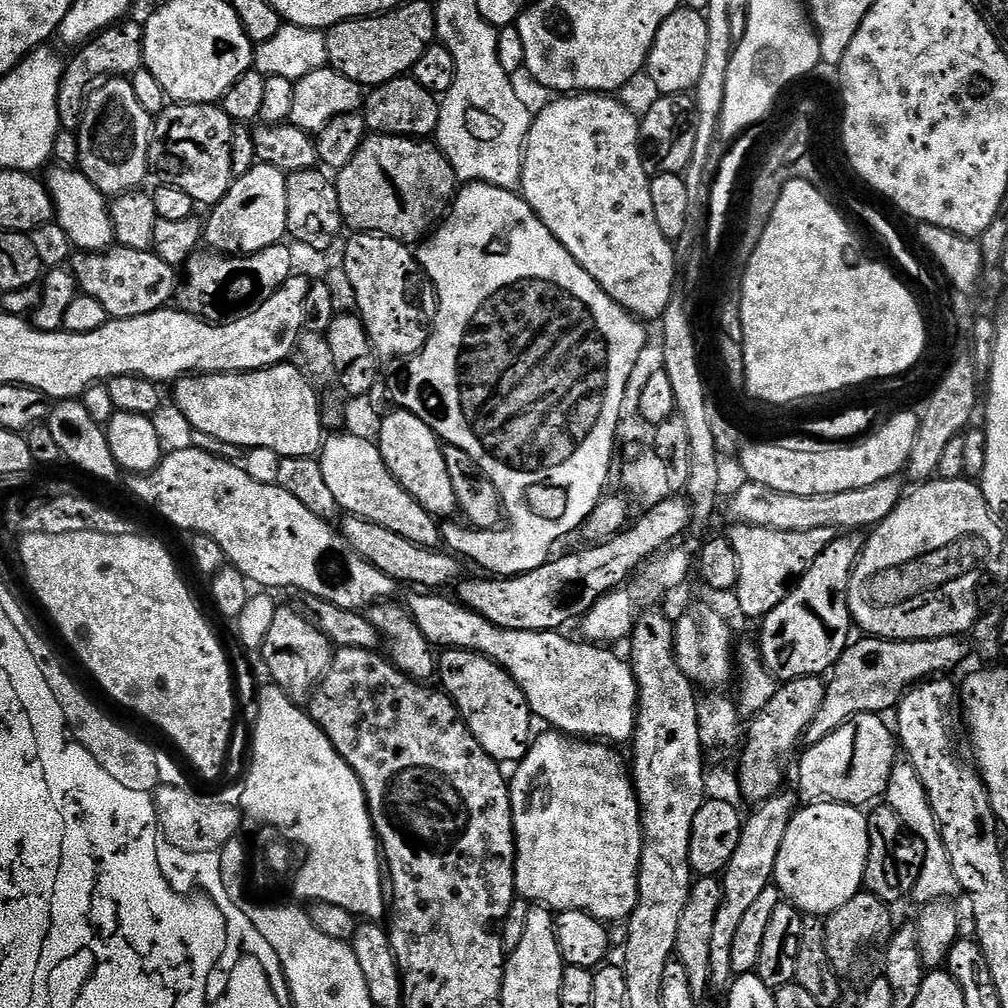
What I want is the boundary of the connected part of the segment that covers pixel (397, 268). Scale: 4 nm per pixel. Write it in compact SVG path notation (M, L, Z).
M371 232L349 235L348 245L344 248L342 266L350 274L356 295L356 312L364 328L368 331L370 342L381 361L388 362L395 356L411 358L422 351L432 333L436 322L436 287L424 272L417 253L409 245L391 240L388 236L377 236Z

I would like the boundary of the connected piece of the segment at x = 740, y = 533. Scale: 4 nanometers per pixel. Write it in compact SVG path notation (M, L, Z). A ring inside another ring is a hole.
M733 523L731 527L726 535L734 546L734 554L738 554L738 582L734 597L741 614L756 621L767 616L788 597L797 580L810 570L814 558L818 558L818 554L822 554L822 550L826 550L838 535L834 528L787 532L774 528L751 528L749 524Z

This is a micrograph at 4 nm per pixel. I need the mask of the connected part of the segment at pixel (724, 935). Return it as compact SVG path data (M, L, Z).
M788 791L777 792L769 800L765 800L763 804L753 807L752 813L747 813L742 838L738 838L738 846L734 850L734 858L730 858L726 870L722 873L724 893L722 894L722 902L718 906L718 918L714 918L714 935L710 942L710 974L712 975L711 987L713 989L721 988L724 990L731 985L734 973L730 958L732 957L738 926L745 914L750 911L750 905L758 899L758 894L762 894L762 890L766 890L773 883L776 875L776 863L778 862L778 850L782 850L782 838L786 838L786 830L790 826L793 814L798 810L797 793Z

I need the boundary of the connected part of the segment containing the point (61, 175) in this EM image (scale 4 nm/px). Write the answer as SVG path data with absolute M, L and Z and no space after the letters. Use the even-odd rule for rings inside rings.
M75 167L54 168L53 172L46 176L46 187L52 195L55 223L60 224L71 247L81 252L103 252L113 247L116 235L108 213L110 204L104 193L98 191L90 178L86 178L84 173Z

